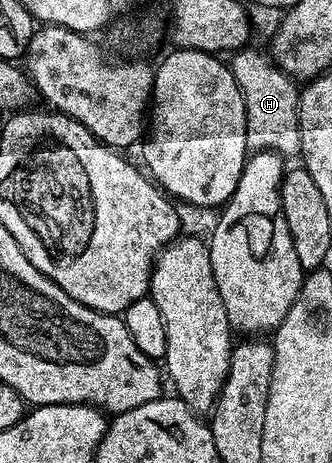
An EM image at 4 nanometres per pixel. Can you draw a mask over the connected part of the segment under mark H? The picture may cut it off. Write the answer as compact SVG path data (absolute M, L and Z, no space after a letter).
M246 46L232 53L233 77L243 94L247 114L247 146L250 153L278 152L282 158L296 157L301 150L301 127L297 117L299 88L292 76L273 63L272 55Z

